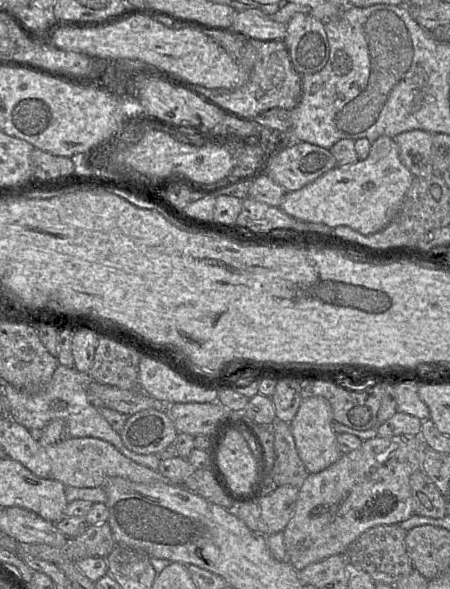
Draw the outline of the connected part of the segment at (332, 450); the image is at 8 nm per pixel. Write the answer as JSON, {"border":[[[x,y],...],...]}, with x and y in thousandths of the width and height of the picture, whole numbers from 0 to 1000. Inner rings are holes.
{"border":[[[718,672],[673,677],[660,703],[644,718],[662,772],[689,805],[718,800],[764,772],[751,759],[740,720],[736,689]]]}

